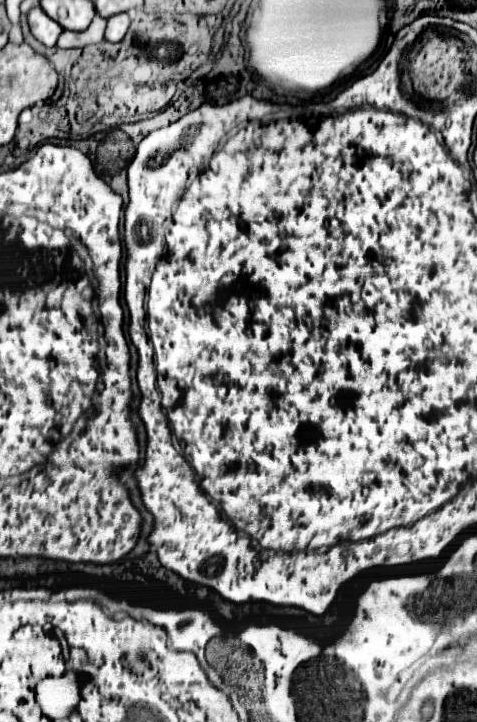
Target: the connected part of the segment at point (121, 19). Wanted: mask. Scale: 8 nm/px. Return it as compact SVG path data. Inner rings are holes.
M125 12L115 14L113 18L107 18L107 30L105 30L105 40L109 42L121 42L129 28L129 16Z

